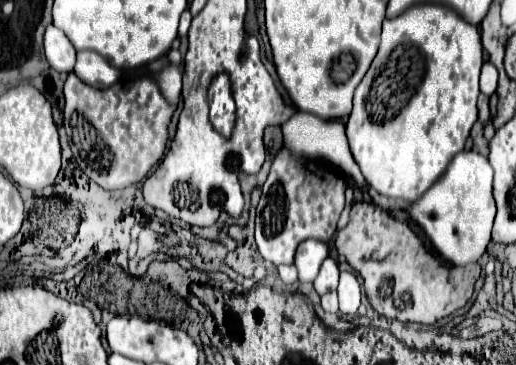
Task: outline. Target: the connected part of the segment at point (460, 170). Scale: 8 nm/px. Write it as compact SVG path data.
M464 150L454 156L446 174L420 200L416 200L408 212L422 226L424 234L444 260L456 266L478 262L490 242L496 214L492 198L492 168L488 158L474 150Z

